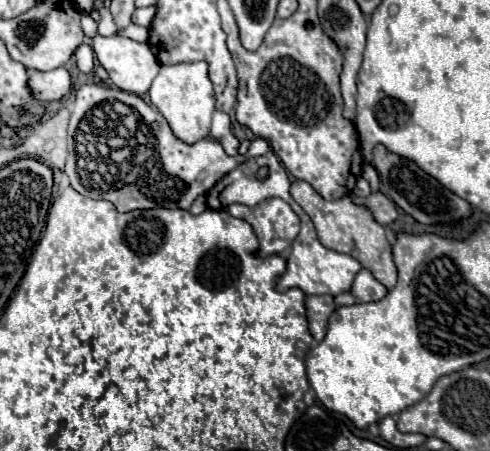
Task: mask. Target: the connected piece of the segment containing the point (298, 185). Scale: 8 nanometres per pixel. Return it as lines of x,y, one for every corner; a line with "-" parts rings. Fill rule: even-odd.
293,180
291,182
291,196
307,212
307,216
315,224
319,242
325,248
331,248
335,252
343,252
343,254
353,256
385,288
393,288
393,284
397,282
397,268
395,268
393,258
391,258
391,242
387,240
387,236
383,232
383,226
379,226
373,220
369,210
365,210
361,206
355,206
349,196
327,202
315,192
315,188
309,182
303,182
303,180

